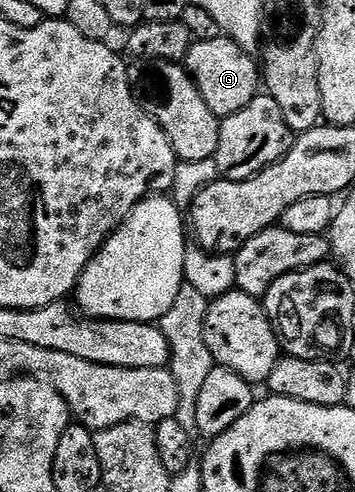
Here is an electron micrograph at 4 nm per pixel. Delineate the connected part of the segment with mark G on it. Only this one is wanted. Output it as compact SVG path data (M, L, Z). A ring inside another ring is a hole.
M229 37L193 40L182 64L194 79L198 91L202 91L206 107L210 107L210 111L214 111L218 118L223 119L234 115L234 111L242 111L242 107L246 107L246 103L250 103L261 92L262 69L257 58L238 47L238 43L234 43Z

